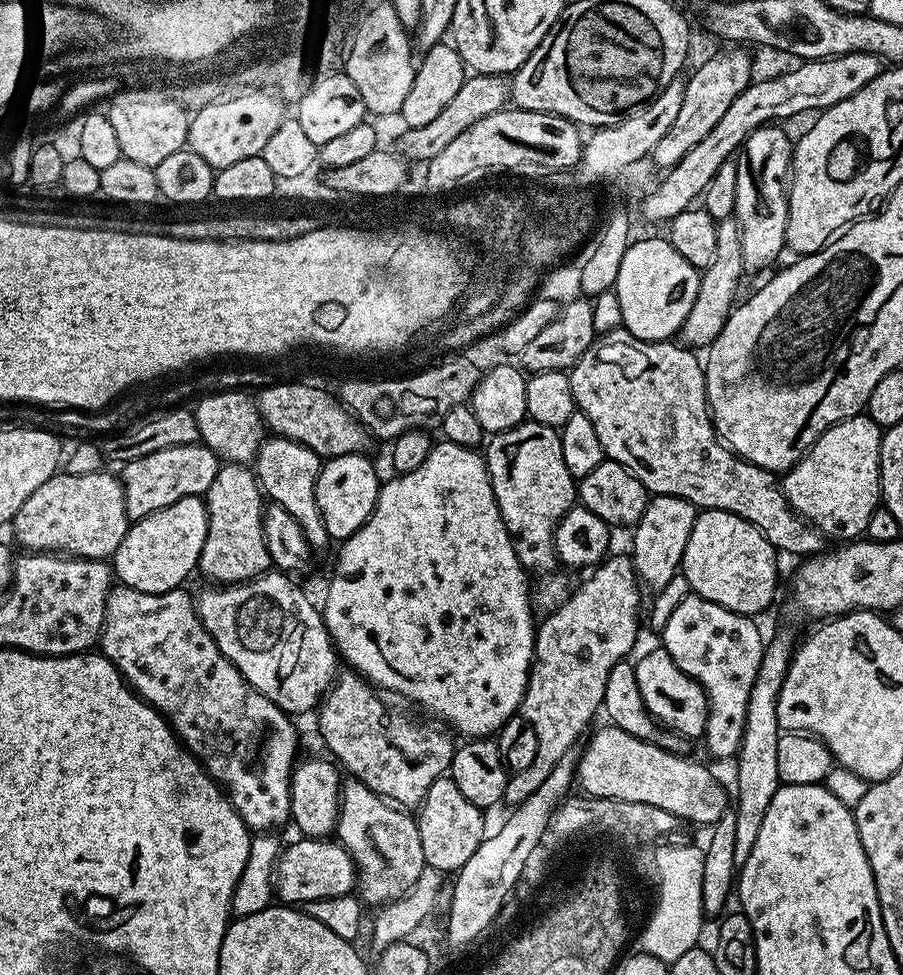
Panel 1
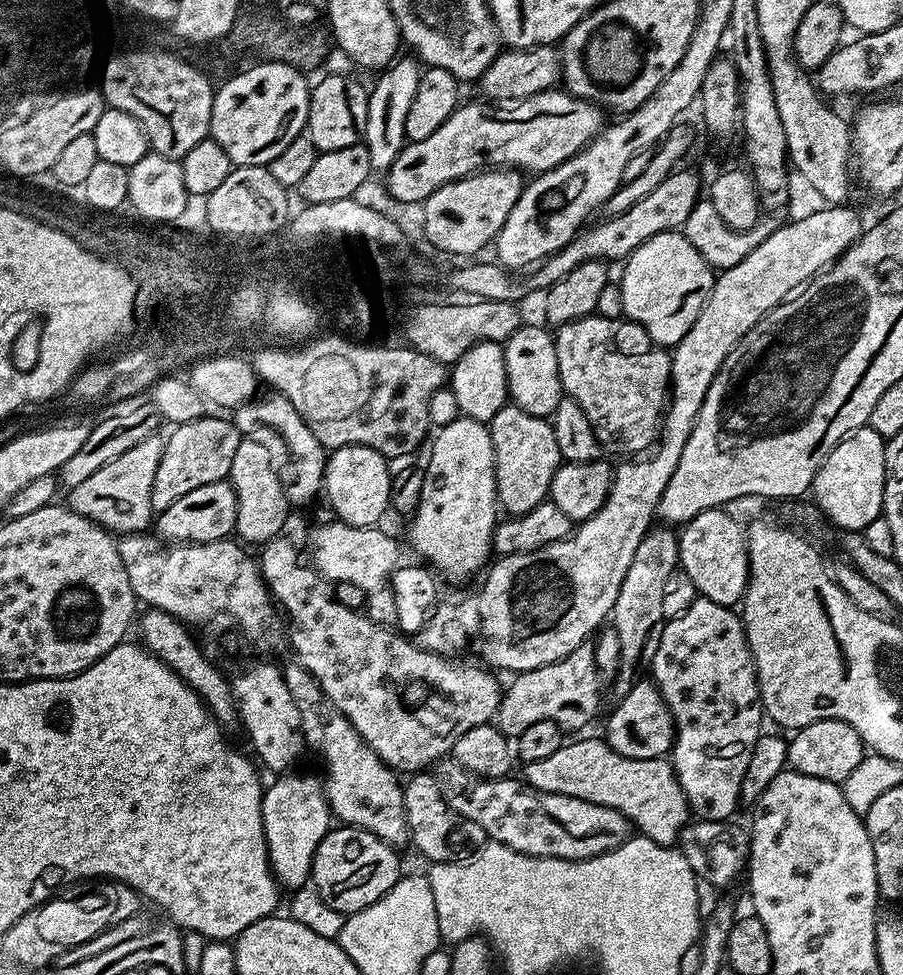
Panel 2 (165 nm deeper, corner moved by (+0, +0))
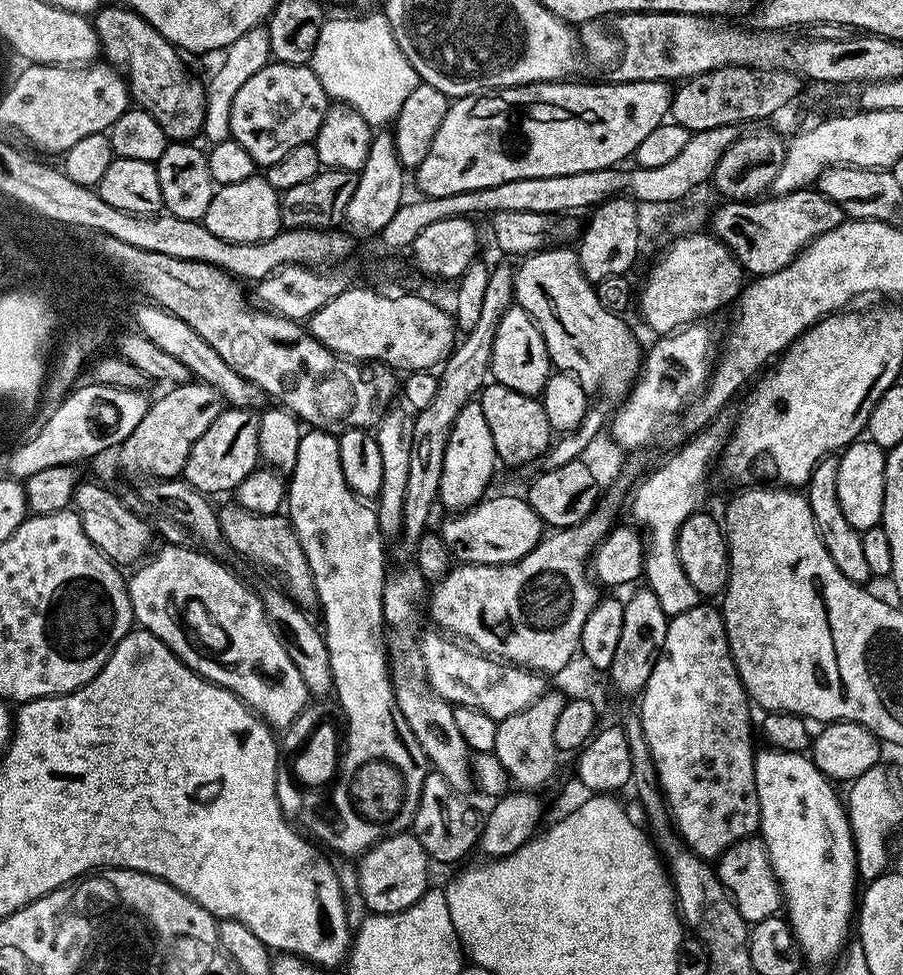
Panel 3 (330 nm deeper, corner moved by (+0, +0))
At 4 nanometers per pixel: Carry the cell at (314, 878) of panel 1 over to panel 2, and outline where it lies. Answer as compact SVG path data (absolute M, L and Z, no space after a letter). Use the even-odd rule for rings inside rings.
M351 826L333 827L322 838L321 844L313 856L310 877L311 887L316 888L322 902L326 902L326 906L330 906L334 910L345 914L362 910L366 906L378 902L378 898L382 898L382 894L386 894L400 881L402 869L400 869L400 860L396 857L396 852L397 849L393 845L361 828Z

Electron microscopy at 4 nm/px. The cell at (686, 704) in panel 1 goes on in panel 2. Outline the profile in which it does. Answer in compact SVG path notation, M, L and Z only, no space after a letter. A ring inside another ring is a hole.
M642 678L630 690L630 694L615 701L616 709L608 716L606 739L615 752L626 758L664 758L671 753L676 740L676 722L666 706L662 694L651 679Z

